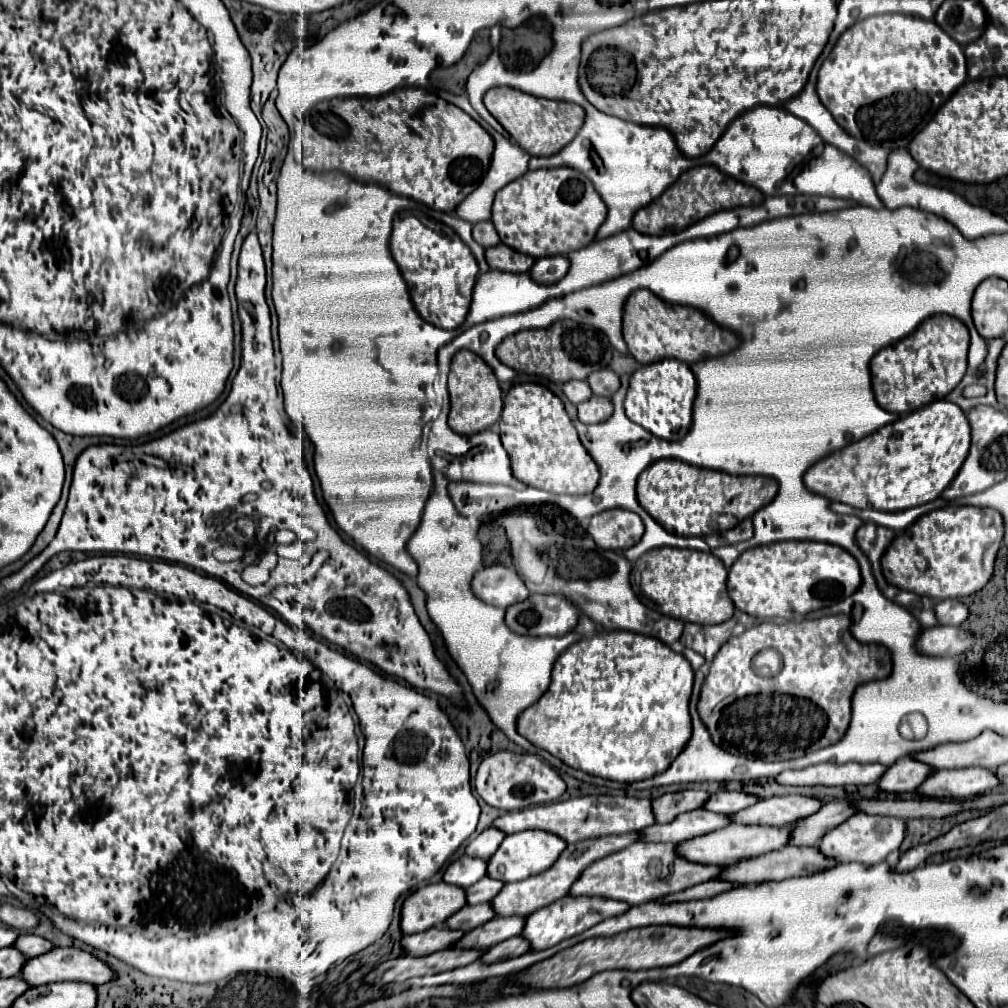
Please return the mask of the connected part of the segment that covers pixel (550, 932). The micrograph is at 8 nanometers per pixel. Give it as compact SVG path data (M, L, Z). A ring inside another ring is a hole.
M567 895L565 899L559 899L557 903L551 903L549 907L543 907L541 911L535 911L533 915L527 917L525 923L525 939L529 939L529 943L533 943L533 949L541 951L541 949L549 949L565 939L571 939L583 931L587 931L589 927L601 923L603 919L615 917L615 915L623 915L631 905L625 901L615 901L615 899L607 899L607 897L571 897Z

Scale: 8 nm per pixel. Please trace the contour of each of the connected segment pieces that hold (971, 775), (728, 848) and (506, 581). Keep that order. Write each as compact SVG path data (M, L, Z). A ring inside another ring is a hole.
M963 767L935 771L921 787L919 793L937 799L967 799L985 791L991 791L999 785L995 771L985 767Z
M731 823L731 827L723 827L721 831L713 831L709 835L697 837L693 841L685 841L681 843L681 851L683 855L689 855L689 859L693 859L695 863L719 863L719 865L731 865L737 863L737 859L751 859L769 851L777 851L783 849L789 839L791 839L791 831L793 827L761 827L761 825L737 825Z
M491 565L481 569L471 581L473 593L495 607L507 609L513 603L525 601L529 591L515 569L503 565Z

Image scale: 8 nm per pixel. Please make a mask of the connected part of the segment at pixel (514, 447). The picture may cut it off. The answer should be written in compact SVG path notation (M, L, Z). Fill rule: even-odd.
M513 385L505 395L499 429L501 443L511 459L511 471L525 485L565 495L585 495L597 487L599 469L595 461L581 445L561 399L553 395L545 385Z

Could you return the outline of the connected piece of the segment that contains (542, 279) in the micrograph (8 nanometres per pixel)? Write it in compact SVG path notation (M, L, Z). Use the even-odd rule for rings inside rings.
M555 255L555 257L545 257L545 259L537 259L535 265L531 267L529 275L541 283L541 285L553 285L559 279L563 279L569 271L569 259L563 255Z

